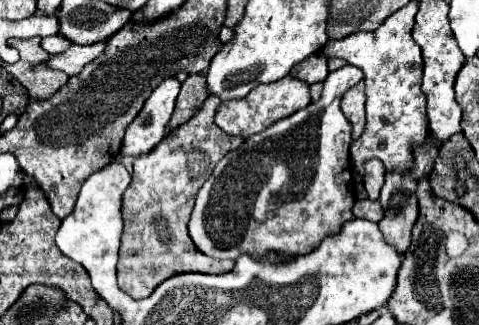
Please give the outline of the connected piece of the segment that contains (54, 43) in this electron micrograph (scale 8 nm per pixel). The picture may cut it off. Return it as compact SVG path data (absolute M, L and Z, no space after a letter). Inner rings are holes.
M55 34L55 36L47 36L41 40L41 46L45 50L49 50L49 54L59 54L63 50L67 50L71 46L71 42L67 38L63 38L61 34Z

